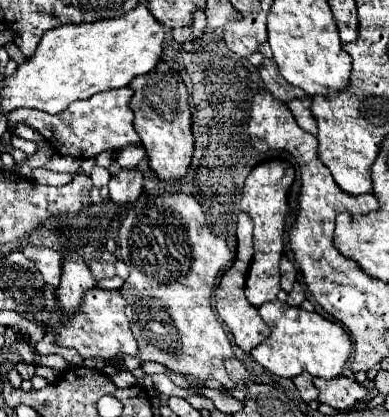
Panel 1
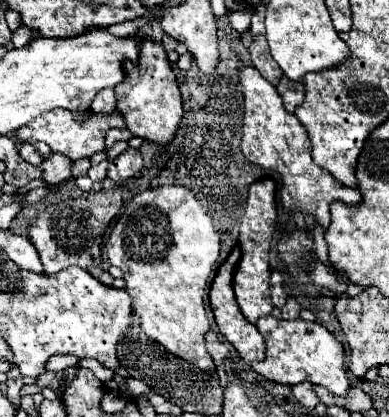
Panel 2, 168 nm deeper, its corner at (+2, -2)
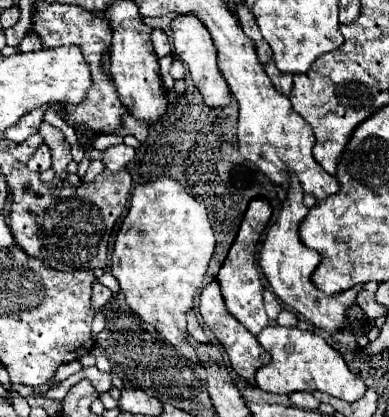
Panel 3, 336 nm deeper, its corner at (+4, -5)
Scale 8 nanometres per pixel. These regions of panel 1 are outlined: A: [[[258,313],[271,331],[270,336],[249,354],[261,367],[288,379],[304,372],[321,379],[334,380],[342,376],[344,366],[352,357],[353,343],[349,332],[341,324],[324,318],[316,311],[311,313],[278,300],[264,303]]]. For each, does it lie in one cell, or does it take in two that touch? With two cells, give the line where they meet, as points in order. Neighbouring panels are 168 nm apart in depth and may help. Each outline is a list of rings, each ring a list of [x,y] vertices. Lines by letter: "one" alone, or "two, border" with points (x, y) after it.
A: one

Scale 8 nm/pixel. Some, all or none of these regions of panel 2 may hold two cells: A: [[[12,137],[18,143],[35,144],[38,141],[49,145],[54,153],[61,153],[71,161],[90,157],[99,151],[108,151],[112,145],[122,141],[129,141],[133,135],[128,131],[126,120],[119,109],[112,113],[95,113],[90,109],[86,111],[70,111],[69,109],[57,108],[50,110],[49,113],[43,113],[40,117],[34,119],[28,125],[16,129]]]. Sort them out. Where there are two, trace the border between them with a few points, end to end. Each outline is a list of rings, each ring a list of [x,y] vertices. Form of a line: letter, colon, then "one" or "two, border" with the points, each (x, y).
A: two, border (126, 128), (110, 128), (105, 133), (105, 150)

